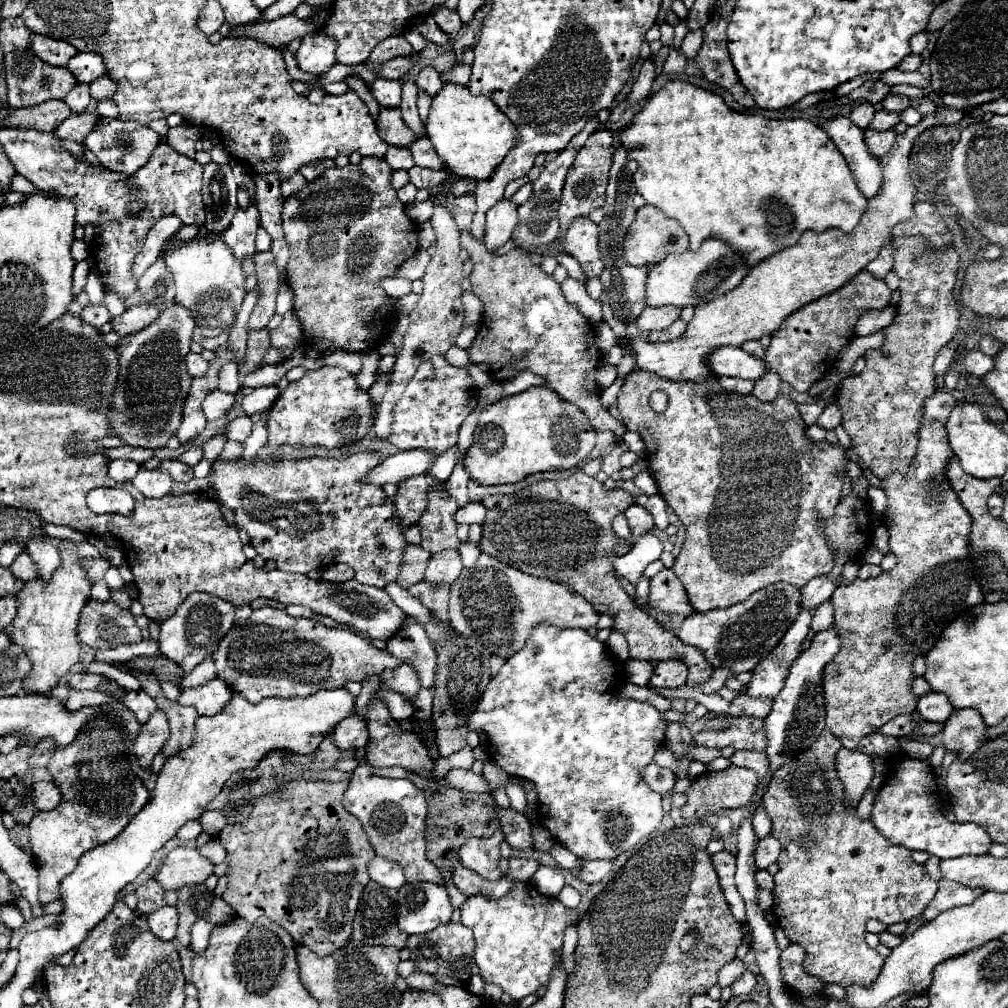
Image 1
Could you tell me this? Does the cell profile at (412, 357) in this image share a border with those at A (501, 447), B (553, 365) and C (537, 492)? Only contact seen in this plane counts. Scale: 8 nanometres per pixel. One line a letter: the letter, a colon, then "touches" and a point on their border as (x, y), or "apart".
A: apart
B: touches (459, 239)
C: apart

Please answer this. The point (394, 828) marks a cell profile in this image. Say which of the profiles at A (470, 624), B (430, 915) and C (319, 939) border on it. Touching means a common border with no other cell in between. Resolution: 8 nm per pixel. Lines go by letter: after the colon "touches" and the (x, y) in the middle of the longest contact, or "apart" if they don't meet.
A: apart
B: touches (425, 881)
C: touches (358, 820)

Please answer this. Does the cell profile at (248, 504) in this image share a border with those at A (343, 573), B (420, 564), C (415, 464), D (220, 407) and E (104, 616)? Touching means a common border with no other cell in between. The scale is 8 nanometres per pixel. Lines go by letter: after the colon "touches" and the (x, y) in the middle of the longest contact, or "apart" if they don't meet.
A: touches (343, 563)
B: touches (401, 562)
C: touches (370, 471)
D: apart
E: apart

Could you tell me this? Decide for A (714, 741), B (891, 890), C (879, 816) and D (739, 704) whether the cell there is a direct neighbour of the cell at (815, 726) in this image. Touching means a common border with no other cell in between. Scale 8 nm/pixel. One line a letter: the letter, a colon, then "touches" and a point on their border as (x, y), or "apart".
A: touches (764, 734)
B: touches (802, 752)
C: apart
D: touches (769, 710)

